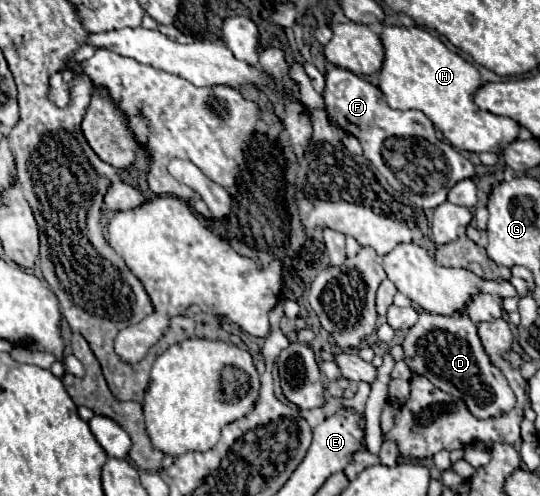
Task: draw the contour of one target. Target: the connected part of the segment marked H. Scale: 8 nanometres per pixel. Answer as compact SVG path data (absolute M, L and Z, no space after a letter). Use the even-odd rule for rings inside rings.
M384 26L380 38L386 58L382 70L378 72L378 88L382 90L390 108L422 110L444 134L444 138L458 150L476 154L502 152L502 148L518 138L520 126L514 120L490 112L478 112L478 106L474 104L474 92L482 84L478 70L462 56L448 50L440 38L416 26Z

